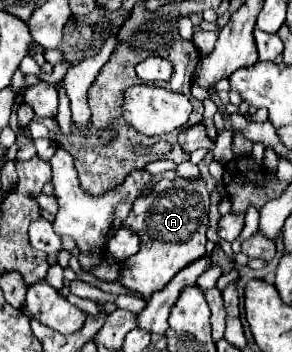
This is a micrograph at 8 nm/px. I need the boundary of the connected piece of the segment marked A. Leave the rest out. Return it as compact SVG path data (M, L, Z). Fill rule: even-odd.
M177 176L173 182L163 178L149 196L139 196L133 202L133 208L123 226L141 238L141 248L137 254L119 262L119 278L115 282L123 284L131 292L137 292L143 300L149 300L153 292L163 290L181 268L205 254L209 206L211 198L203 178L185 180Z

